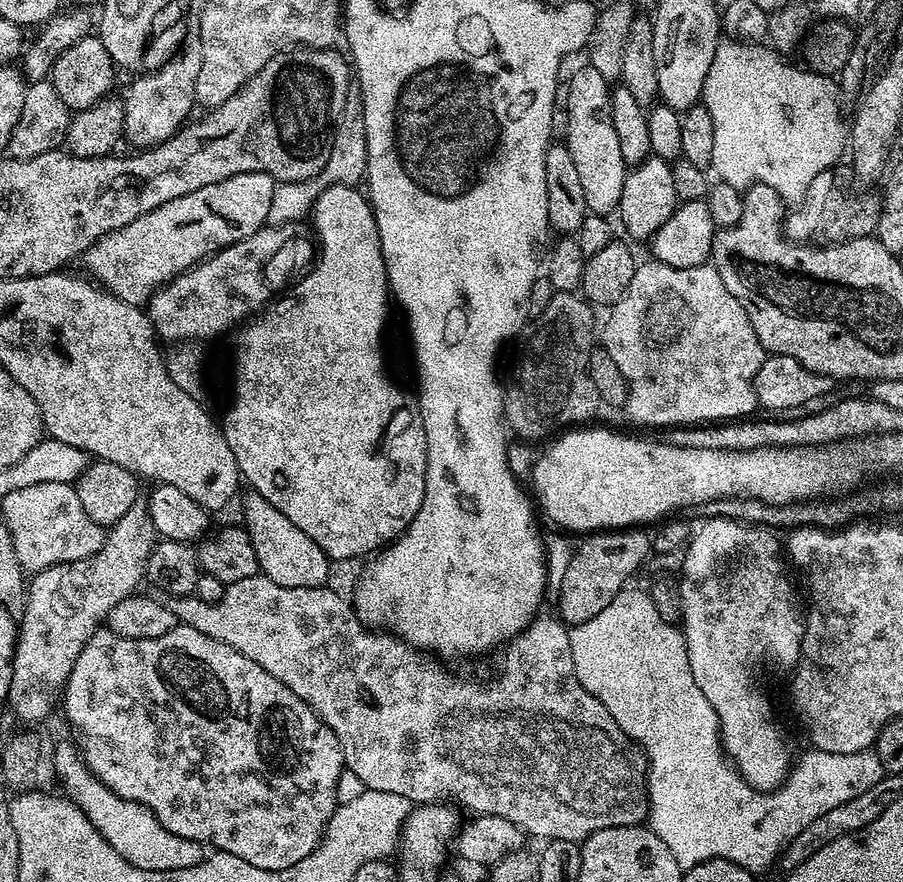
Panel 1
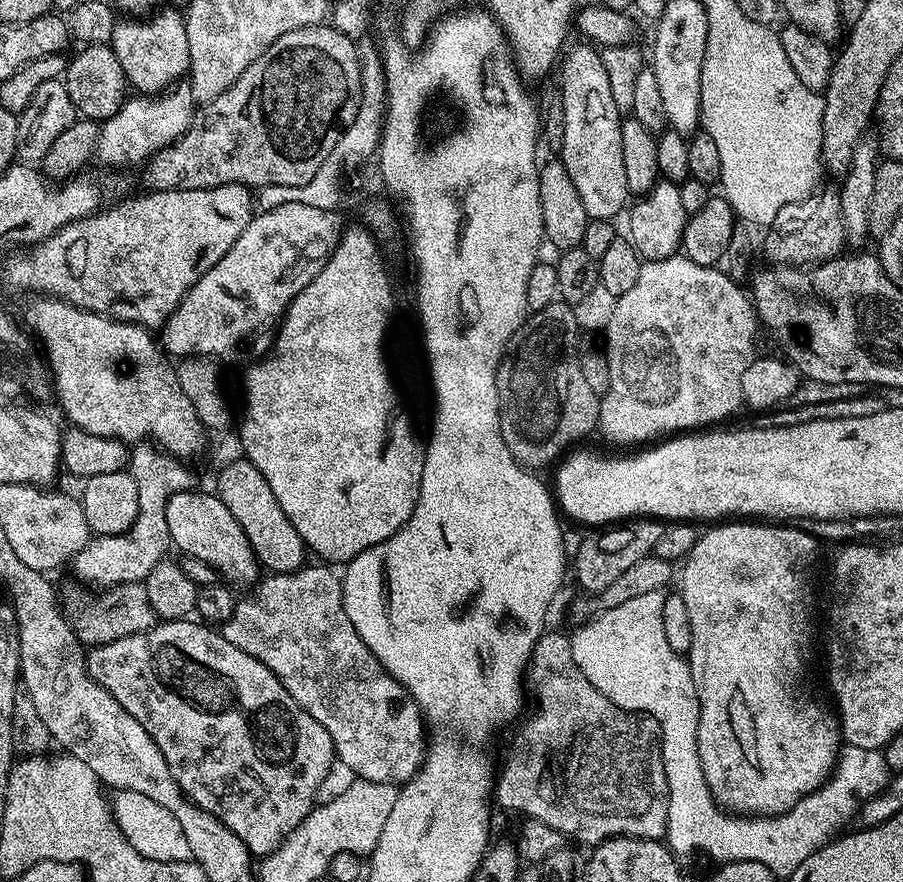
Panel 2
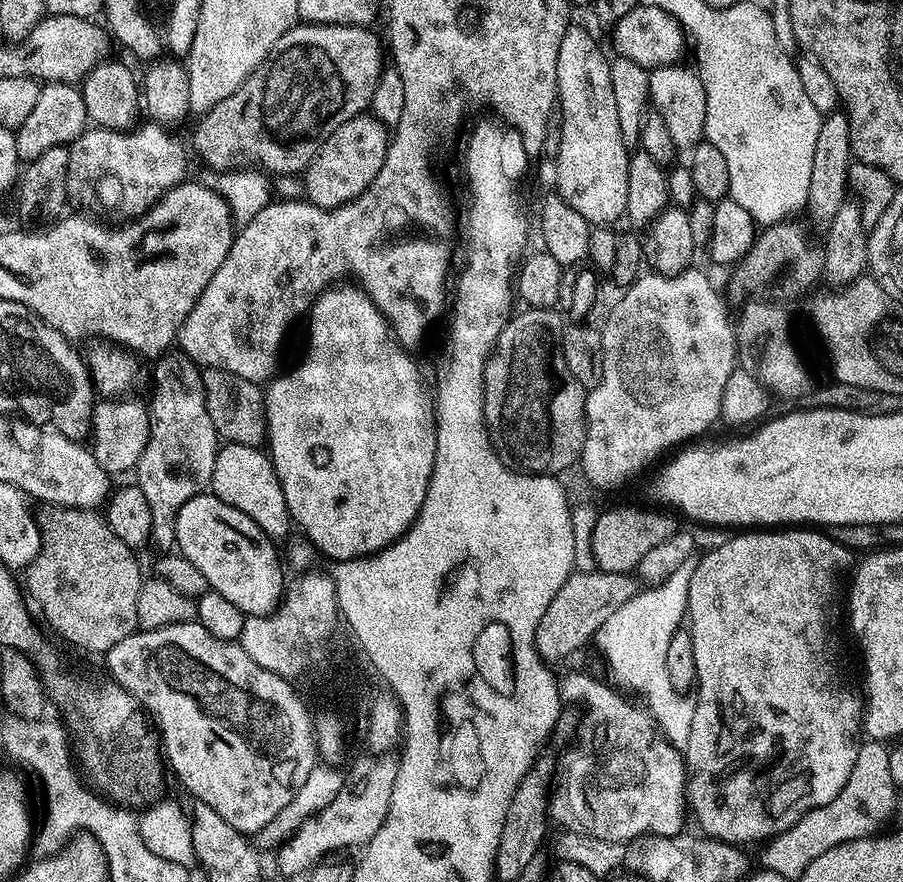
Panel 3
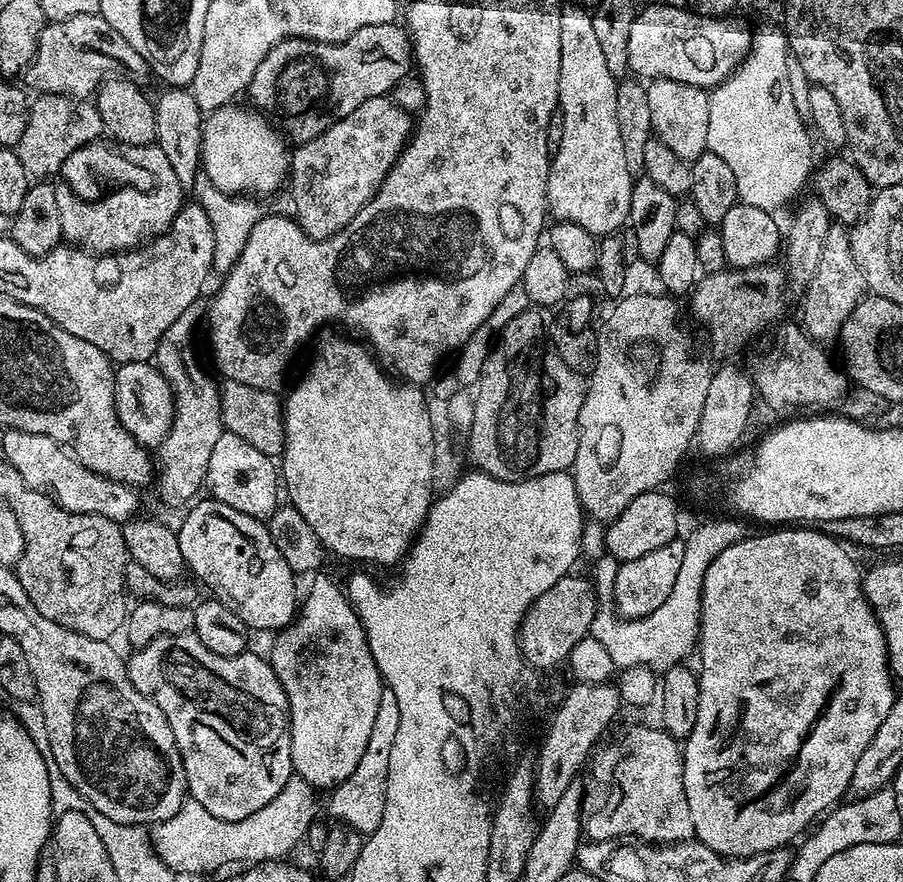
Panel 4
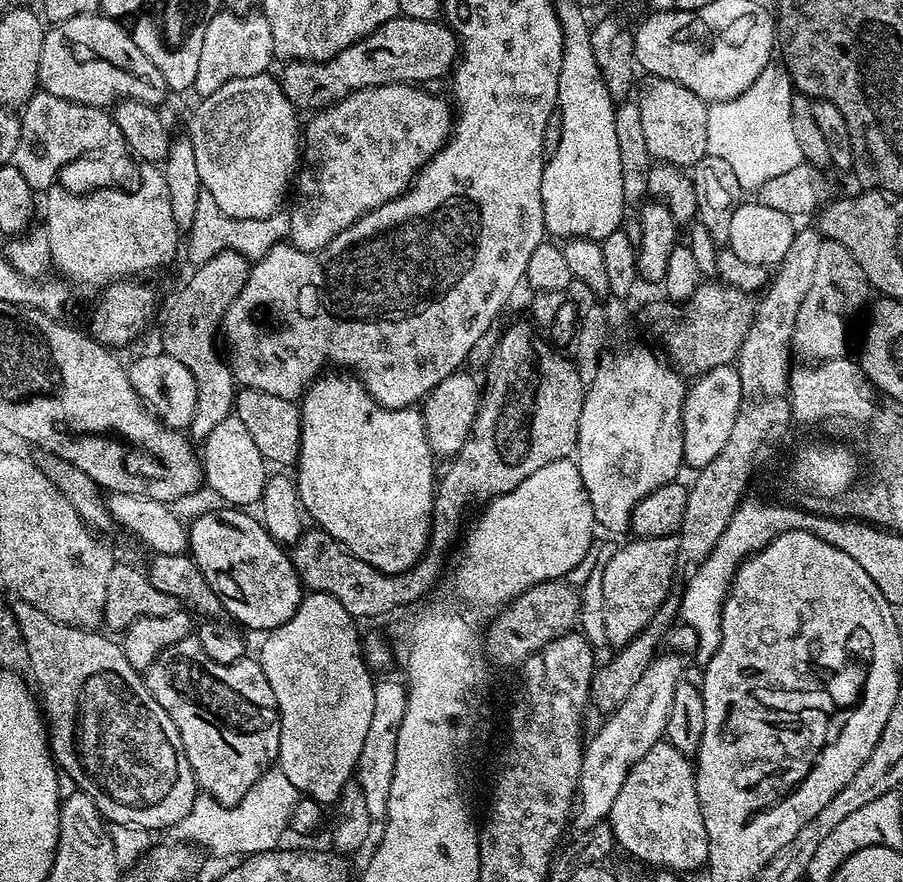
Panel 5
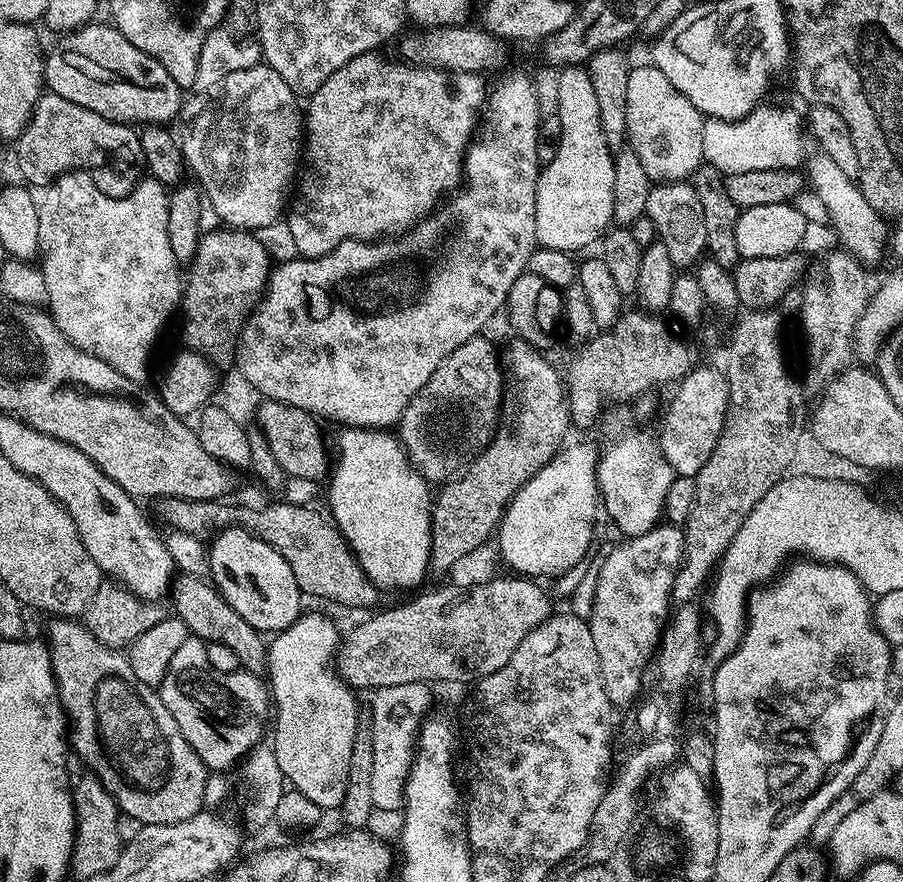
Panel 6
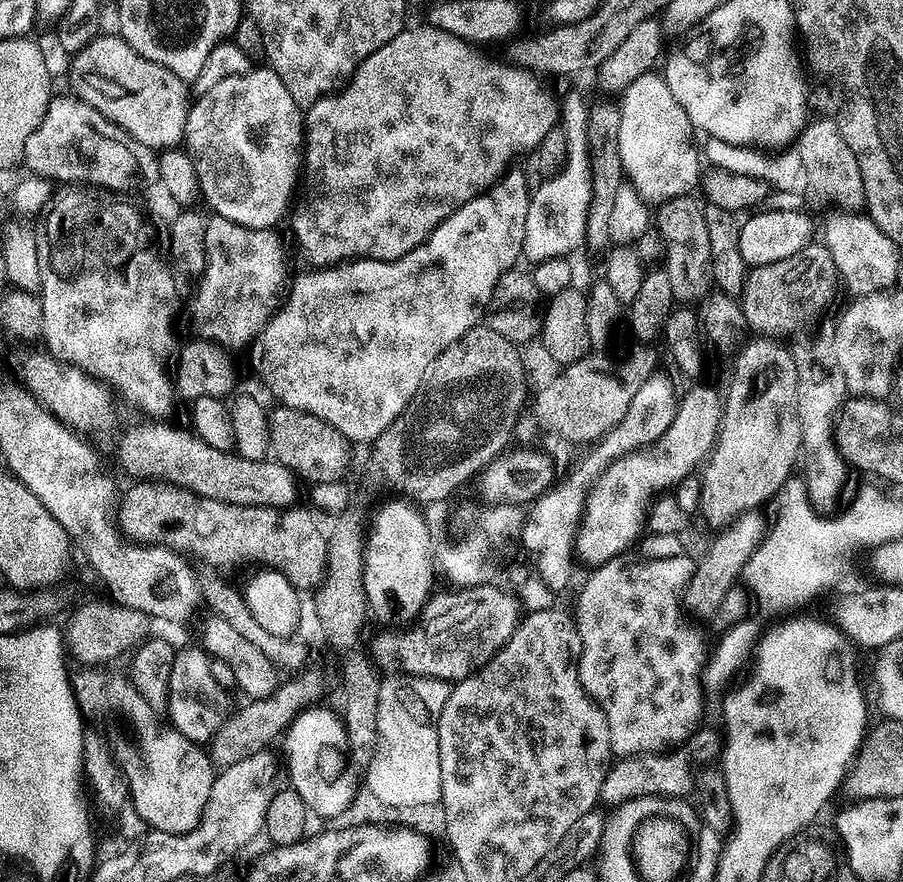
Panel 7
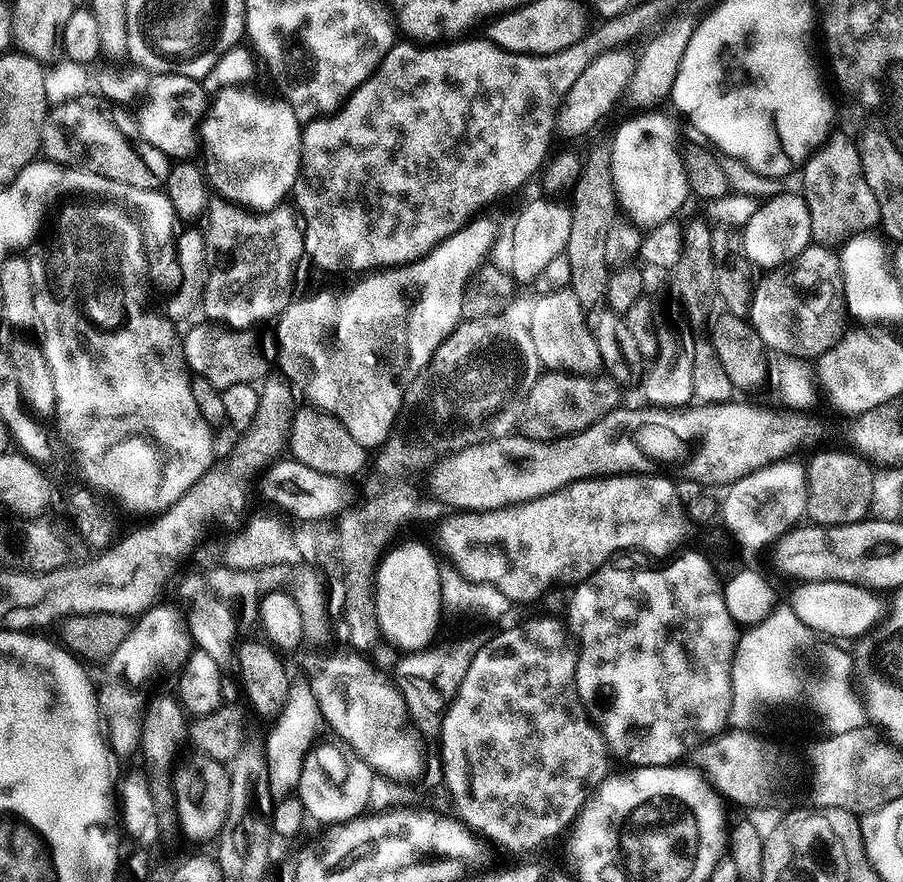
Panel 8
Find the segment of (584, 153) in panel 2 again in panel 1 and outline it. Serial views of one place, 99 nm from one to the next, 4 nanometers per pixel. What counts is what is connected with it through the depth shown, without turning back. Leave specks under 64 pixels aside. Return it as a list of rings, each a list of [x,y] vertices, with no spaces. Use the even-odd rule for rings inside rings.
[[[583,66],[566,80],[569,88],[568,135],[566,143],[574,158],[574,167],[578,169],[582,190],[586,197],[586,206],[592,214],[612,214],[619,209],[622,198],[622,186],[626,175],[626,165],[622,158],[622,149],[618,147],[618,138],[614,131],[614,122],[610,122],[610,81],[602,78],[598,70]]]

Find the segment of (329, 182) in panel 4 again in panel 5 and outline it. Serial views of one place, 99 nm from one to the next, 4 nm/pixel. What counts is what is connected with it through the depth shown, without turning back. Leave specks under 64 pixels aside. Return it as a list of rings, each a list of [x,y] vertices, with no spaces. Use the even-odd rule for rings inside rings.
[[[415,83],[379,84],[373,88],[360,88],[356,92],[349,92],[348,95],[336,101],[335,104],[329,104],[327,108],[317,111],[313,115],[316,117],[309,122],[308,128],[306,124],[302,132],[302,163],[299,165],[298,179],[294,184],[296,201],[293,202],[292,208],[290,207],[290,211],[288,212],[288,217],[290,218],[288,240],[295,248],[303,252],[322,251],[331,240],[338,238],[338,234],[342,234],[342,230],[349,228],[355,220],[362,218],[368,212],[374,211],[378,206],[382,206],[386,202],[398,198],[403,192],[408,191],[412,187],[412,181],[416,179],[416,175],[420,173],[421,168],[427,164],[430,158],[434,158],[434,154],[438,154],[438,150],[444,148],[444,143],[448,141],[448,137],[452,134],[454,108],[449,101],[447,104],[441,96],[435,92],[429,92]]]

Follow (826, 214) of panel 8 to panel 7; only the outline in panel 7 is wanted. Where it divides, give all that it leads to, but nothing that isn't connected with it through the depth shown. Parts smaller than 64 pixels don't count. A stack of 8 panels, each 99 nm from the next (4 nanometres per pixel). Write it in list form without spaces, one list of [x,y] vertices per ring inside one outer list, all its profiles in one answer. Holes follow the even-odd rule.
[[[827,118],[816,119],[805,124],[794,144],[794,151],[802,158],[804,177],[808,183],[807,191],[812,192],[813,198],[818,203],[829,204],[832,210],[839,210],[841,213],[859,213],[865,207],[865,202],[862,170],[858,170],[858,158],[854,158],[854,150],[850,150],[850,146],[846,146],[846,138],[842,138],[842,130],[838,130],[838,126],[834,126],[832,120]]]

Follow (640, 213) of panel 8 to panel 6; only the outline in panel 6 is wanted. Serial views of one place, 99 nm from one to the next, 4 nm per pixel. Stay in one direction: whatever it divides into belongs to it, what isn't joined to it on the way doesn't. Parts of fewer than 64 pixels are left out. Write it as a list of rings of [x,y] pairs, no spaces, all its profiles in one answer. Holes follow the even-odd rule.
[[[655,66],[633,67],[626,82],[627,143],[638,154],[653,182],[687,181],[704,160],[702,130],[705,116]]]

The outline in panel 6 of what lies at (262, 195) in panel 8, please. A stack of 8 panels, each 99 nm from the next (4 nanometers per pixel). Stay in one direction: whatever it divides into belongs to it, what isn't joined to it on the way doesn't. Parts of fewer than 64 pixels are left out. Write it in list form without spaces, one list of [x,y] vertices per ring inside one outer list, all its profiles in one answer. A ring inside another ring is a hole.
[[[260,63],[254,67],[248,67],[246,70],[234,71],[228,74],[221,82],[220,87],[211,93],[197,93],[193,95],[192,100],[185,101],[182,108],[182,121],[184,120],[184,130],[180,133],[181,148],[187,169],[192,173],[201,188],[202,194],[208,200],[215,210],[215,214],[219,217],[221,223],[227,227],[238,229],[239,231],[258,232],[262,228],[272,224],[278,220],[285,211],[288,197],[286,192],[298,172],[298,165],[302,154],[302,141],[304,138],[304,120],[302,117],[302,108],[298,106],[298,96],[289,86],[284,78],[276,70],[266,63]]]

